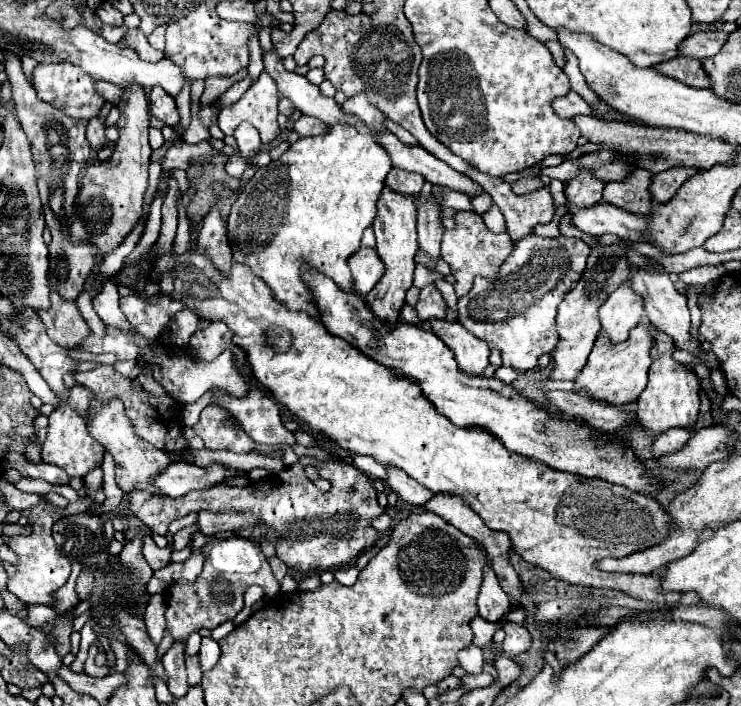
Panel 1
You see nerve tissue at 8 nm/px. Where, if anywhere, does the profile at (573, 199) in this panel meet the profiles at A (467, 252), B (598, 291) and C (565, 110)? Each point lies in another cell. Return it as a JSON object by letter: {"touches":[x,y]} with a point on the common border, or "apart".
{"A":"apart","B":"apart","C":"apart"}

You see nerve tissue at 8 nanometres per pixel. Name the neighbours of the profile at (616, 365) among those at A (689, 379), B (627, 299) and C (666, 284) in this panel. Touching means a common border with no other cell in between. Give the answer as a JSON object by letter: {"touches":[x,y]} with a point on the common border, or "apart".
{"A":{"touches":[649,366]},"B":{"touches":[628,334]},"C":{"touches":[649,320]}}

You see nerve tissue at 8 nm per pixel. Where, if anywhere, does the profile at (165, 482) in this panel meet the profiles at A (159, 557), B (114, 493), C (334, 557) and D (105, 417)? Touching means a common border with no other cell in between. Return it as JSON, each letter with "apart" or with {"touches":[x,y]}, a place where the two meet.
{"A":"apart","B":"apart","C":{"touches":[193,490]},"D":{"touches":[160,473]}}

